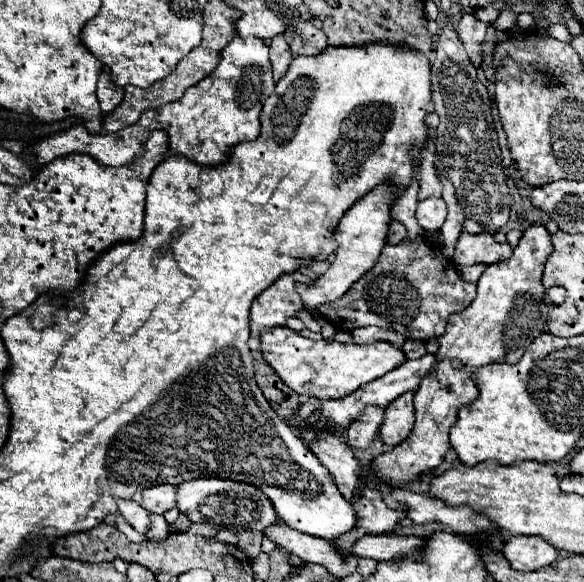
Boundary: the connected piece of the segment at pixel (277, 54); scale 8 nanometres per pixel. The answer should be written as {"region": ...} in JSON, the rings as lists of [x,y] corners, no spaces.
{"region":[[[276,36],[272,42],[270,42],[270,62],[272,62],[272,74],[274,74],[274,80],[280,80],[290,62],[292,62],[292,56],[290,56],[290,48],[284,40],[284,36]]]}

